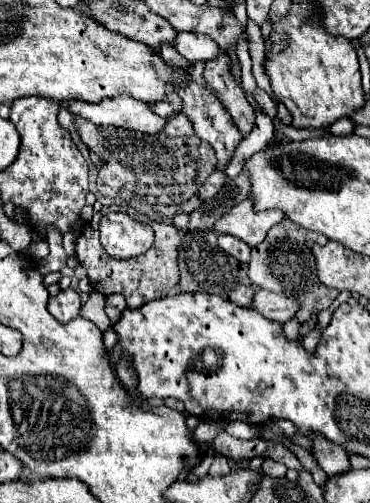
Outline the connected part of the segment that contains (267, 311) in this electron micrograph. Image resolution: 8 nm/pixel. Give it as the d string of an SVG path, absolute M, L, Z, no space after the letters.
M270 290L256 292L252 308L258 310L260 314L264 314L266 318L280 322L280 324L286 324L288 320L292 320L296 316L296 312L300 310L296 298L288 298L284 294L274 294Z

